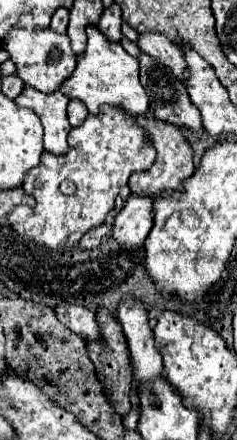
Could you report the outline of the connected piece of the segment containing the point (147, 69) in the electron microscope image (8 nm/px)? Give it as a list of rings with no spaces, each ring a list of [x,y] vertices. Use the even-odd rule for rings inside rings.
[[[142,54],[140,56],[140,82],[142,82],[142,86],[144,86],[144,90],[150,98],[150,112],[154,114],[154,118],[158,118],[162,122],[168,122],[168,124],[174,124],[178,128],[188,128],[198,136],[204,134],[202,116],[196,110],[196,106],[190,102],[186,86],[166,66],[162,66],[158,60]]]

